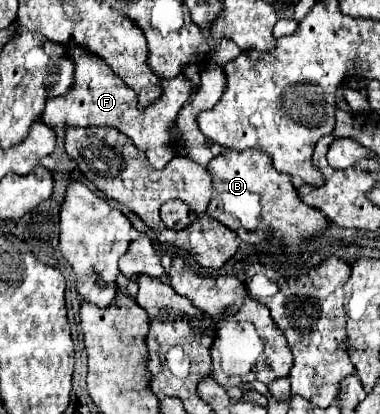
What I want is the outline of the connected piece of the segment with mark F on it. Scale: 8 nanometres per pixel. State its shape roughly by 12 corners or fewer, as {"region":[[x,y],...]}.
{"region":[[69,46],[77,84],[45,104],[55,126],[109,126],[165,168],[169,128],[191,96],[185,76],[163,80],[145,112],[119,76]]}

